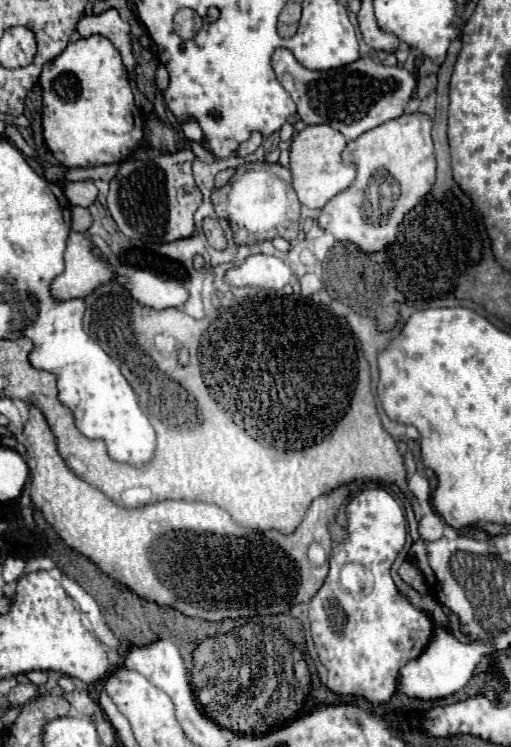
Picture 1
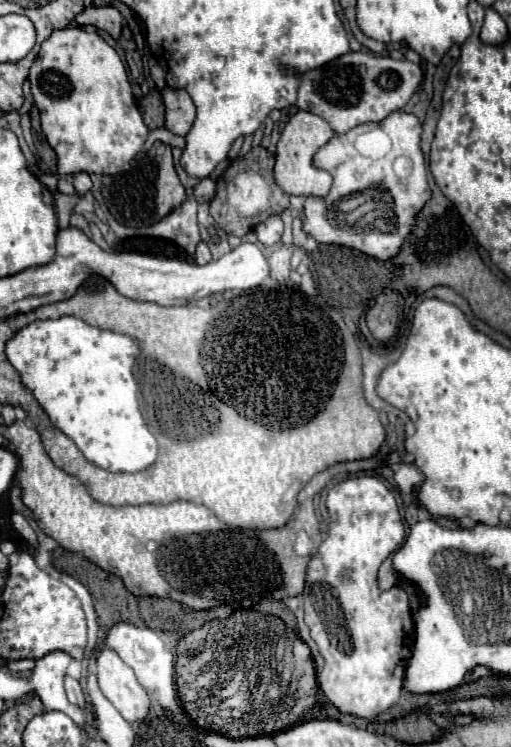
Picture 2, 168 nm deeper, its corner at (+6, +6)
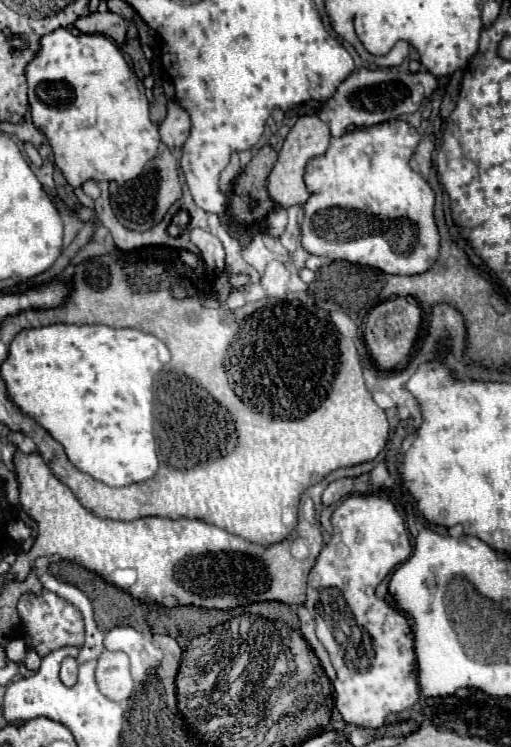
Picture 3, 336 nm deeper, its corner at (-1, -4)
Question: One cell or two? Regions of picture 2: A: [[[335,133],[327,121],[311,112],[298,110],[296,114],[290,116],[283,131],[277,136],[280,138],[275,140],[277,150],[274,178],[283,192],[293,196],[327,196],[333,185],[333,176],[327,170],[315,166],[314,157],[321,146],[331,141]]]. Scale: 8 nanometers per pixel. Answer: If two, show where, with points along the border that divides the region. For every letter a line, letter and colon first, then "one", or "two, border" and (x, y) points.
A: one

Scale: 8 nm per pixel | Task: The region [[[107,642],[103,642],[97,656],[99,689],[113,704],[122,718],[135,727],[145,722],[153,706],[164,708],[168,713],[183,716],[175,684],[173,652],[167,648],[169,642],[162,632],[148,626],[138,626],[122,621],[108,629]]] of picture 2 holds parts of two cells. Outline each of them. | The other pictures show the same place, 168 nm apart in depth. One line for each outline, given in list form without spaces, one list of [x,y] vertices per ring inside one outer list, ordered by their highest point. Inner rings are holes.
[[[128,621],[114,624],[105,634],[107,634],[107,642],[103,642],[103,646],[114,650],[119,658],[133,669],[137,681],[149,694],[153,706],[164,708],[168,713],[176,714],[176,716],[183,716],[183,709],[180,706],[175,684],[173,652],[167,648],[169,642],[166,635],[163,635],[160,631],[151,630],[146,625],[133,625]]]
[[[106,646],[101,648],[97,668],[94,667],[99,689],[122,718],[136,727],[149,717],[153,707],[151,698],[137,681],[133,669],[114,650]]]

